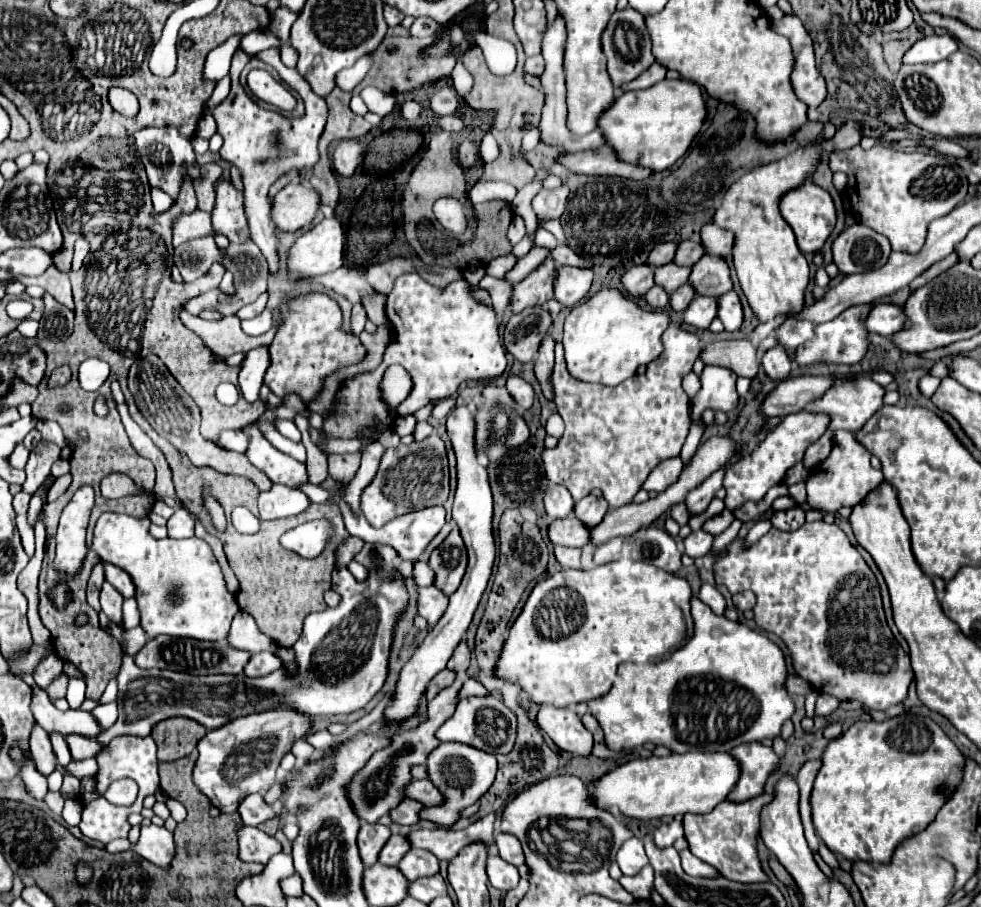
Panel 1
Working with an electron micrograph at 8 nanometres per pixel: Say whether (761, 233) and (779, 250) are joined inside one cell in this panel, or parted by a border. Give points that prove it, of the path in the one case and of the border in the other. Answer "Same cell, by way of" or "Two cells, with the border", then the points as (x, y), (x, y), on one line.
Same cell, by way of (770, 243)

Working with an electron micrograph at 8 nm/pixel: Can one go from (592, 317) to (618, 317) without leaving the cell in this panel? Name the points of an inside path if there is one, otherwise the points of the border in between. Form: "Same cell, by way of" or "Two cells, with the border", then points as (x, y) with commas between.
Same cell, by way of (605, 317)

